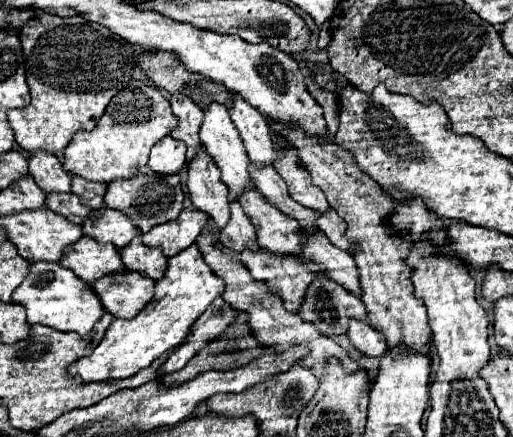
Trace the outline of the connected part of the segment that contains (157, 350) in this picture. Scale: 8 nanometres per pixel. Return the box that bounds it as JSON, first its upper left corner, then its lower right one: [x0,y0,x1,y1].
[68,243,224,383]

